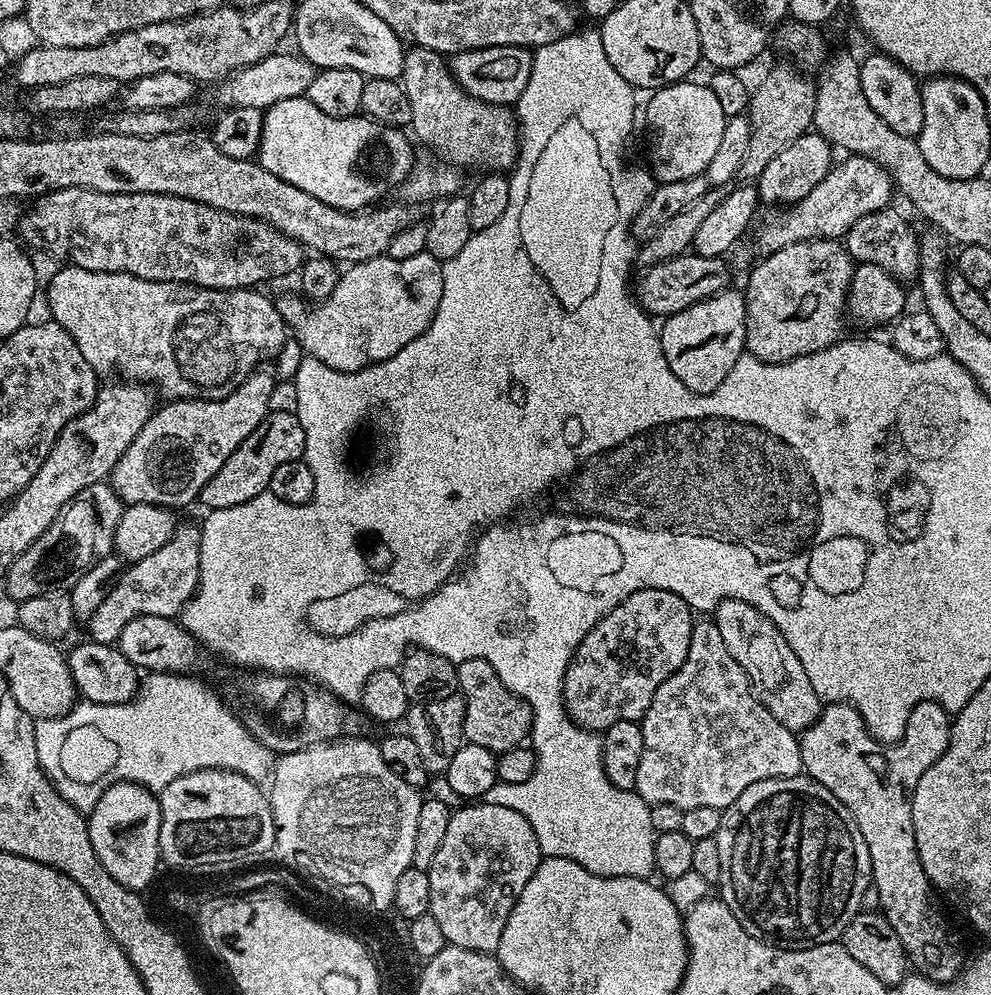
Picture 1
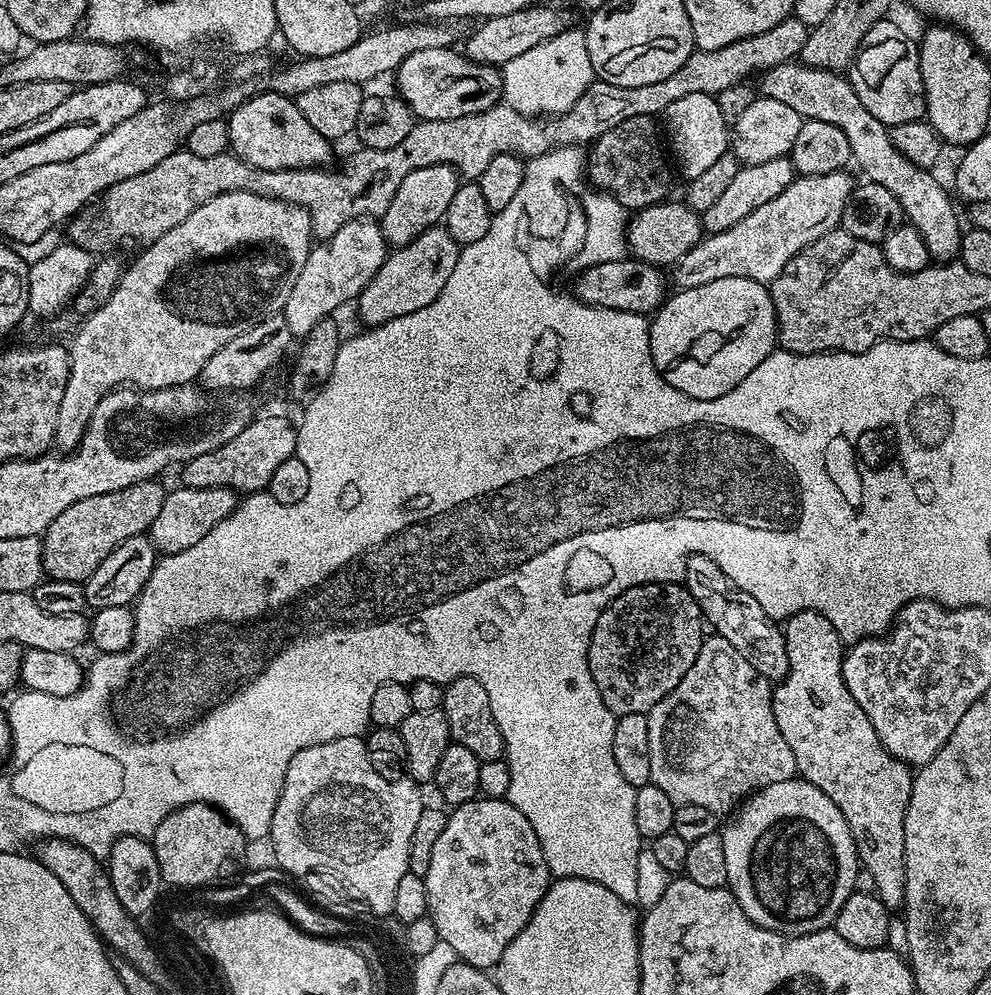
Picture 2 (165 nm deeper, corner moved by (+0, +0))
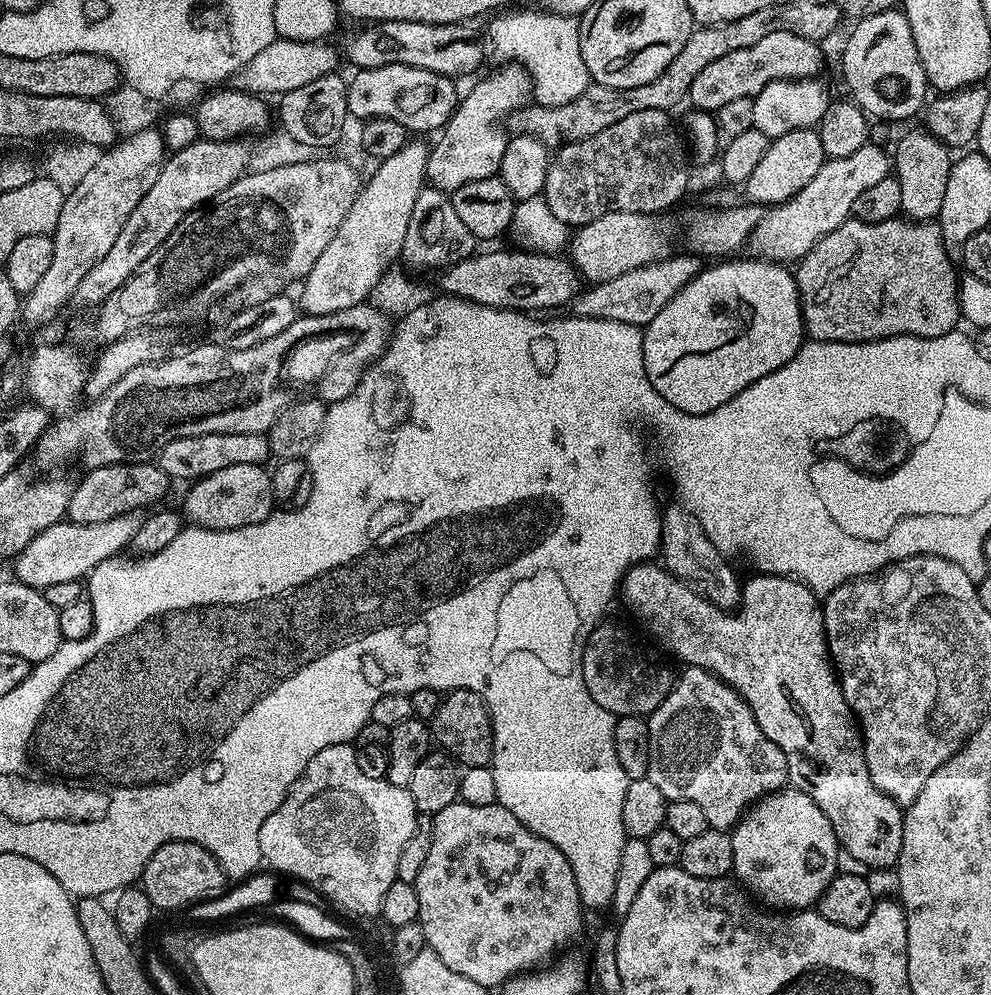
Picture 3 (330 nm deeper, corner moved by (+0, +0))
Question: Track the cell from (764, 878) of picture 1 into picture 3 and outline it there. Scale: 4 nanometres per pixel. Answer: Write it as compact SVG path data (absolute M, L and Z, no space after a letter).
M785 786L778 792L770 792L768 795L760 797L740 817L738 823L731 829L730 835L734 846L732 872L735 879L757 901L763 902L769 909L811 909L819 901L826 886L830 886L832 879L838 875L836 859L840 848L836 843L834 830L830 826L826 814L822 814L822 810L818 810L814 798L802 794L797 788Z

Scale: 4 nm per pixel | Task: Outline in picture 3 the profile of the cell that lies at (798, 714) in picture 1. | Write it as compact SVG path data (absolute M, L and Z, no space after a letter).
M683 506L664 508L660 517L660 546L659 559L663 567L673 576L692 585L700 595L719 608L735 609L740 603L742 591L741 577L732 573L732 568L727 564L725 553L719 552L710 542L710 538L702 530L698 518L690 514Z

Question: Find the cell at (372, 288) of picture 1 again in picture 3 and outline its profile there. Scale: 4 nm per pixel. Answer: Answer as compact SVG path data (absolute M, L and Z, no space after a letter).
M425 186L414 202L414 214L410 214L410 226L406 229L406 242L400 255L403 263L412 268L421 268L424 272L435 273L462 262L467 256L477 251L478 241L470 229L458 218L449 193L439 192L437 188Z

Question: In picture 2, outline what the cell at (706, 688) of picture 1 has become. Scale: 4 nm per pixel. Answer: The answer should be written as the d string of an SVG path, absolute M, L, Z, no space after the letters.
M705 635L694 666L686 670L682 682L647 712L650 726L650 781L676 805L706 806L717 814L731 813L754 792L774 782L786 782L797 775L794 750L782 738L772 709L773 685L724 636Z

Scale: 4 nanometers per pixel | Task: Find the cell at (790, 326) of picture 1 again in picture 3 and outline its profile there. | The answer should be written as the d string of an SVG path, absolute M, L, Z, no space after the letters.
M849 218L842 222L830 234L826 234L795 265L796 289L800 295L800 313L804 319L805 333L813 340L826 342L842 342L843 344L865 344L867 340L885 340L891 336L921 336L922 338L938 338L942 334L953 331L961 323L960 314L960 282L958 268L952 265L948 257L949 245L942 242L942 230L939 223L930 220L910 220L897 218L886 222L862 222Z

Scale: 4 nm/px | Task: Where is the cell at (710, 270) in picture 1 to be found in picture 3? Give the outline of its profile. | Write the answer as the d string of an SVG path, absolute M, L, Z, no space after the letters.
M523 250L524 252L484 252L467 256L462 262L451 264L439 273L441 293L460 296L482 306L491 308L511 308L514 312L540 314L543 308L560 308L571 305L582 291L582 277L567 259L559 260L556 254Z

